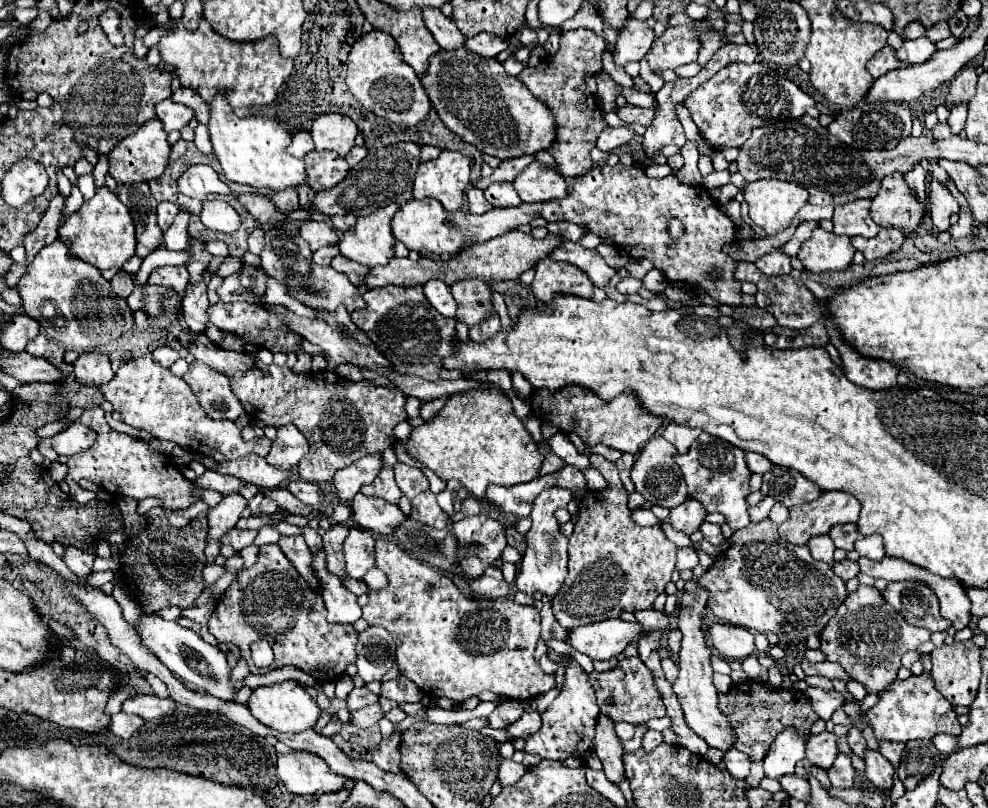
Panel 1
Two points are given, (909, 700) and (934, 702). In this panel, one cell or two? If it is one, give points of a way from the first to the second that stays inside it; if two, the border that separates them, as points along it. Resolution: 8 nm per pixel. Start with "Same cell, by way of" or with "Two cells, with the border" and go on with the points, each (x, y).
Same cell, by way of (921, 702)

